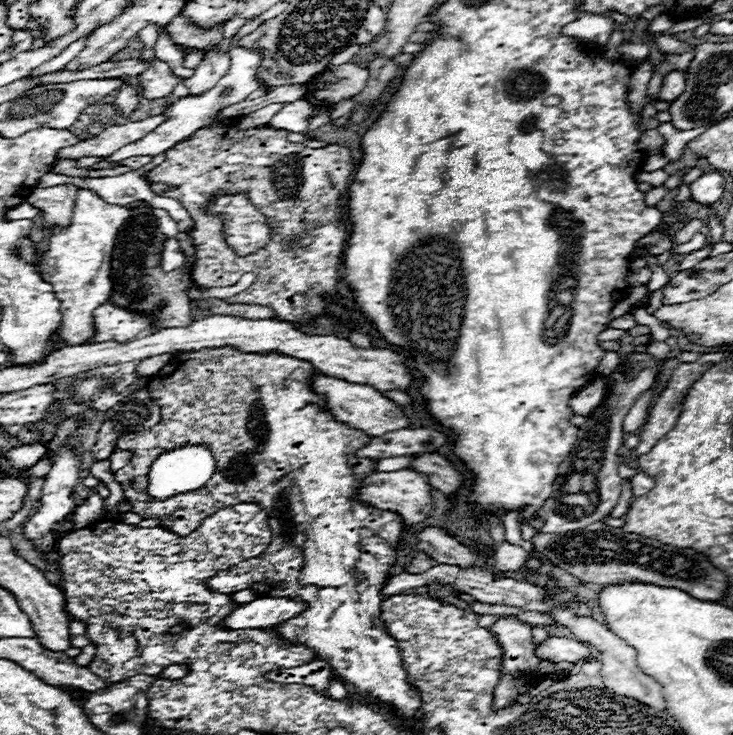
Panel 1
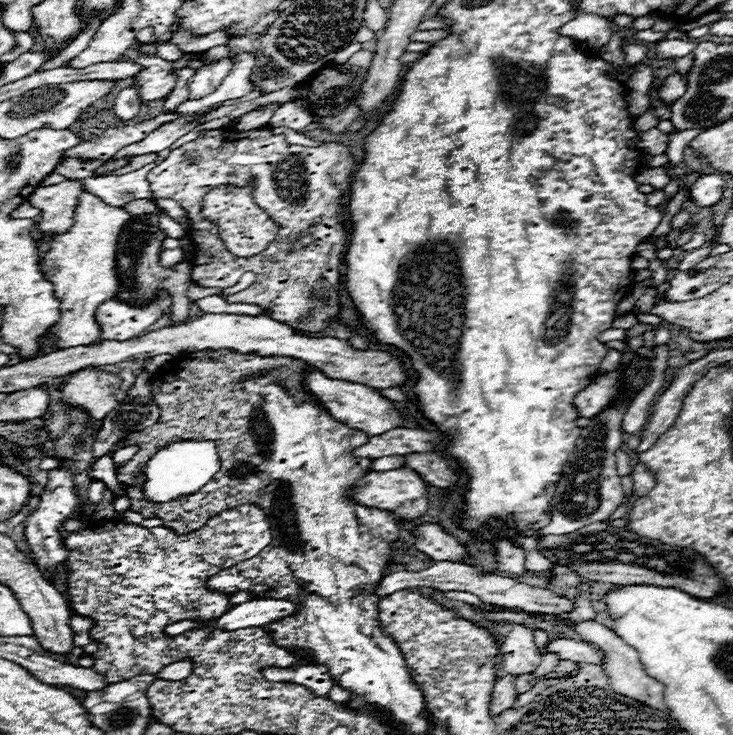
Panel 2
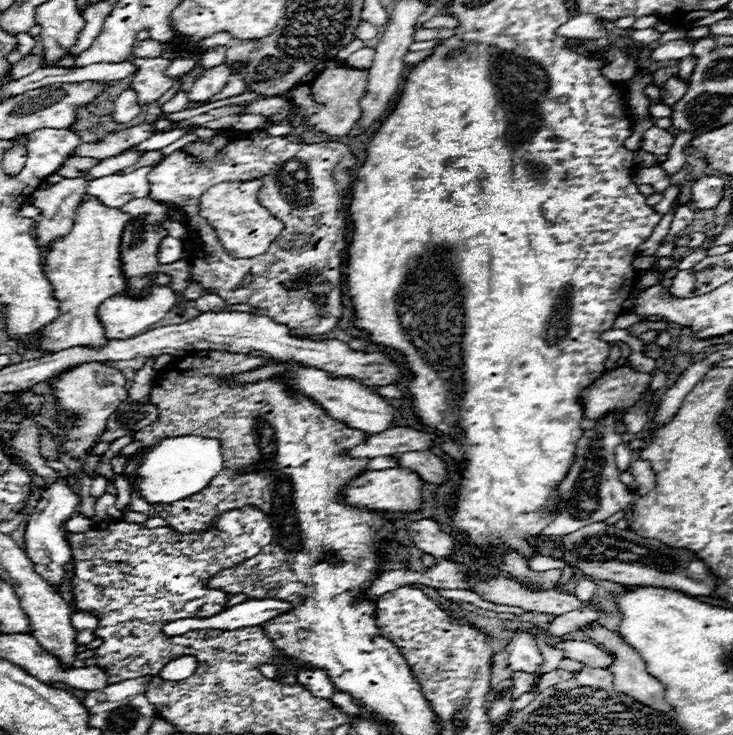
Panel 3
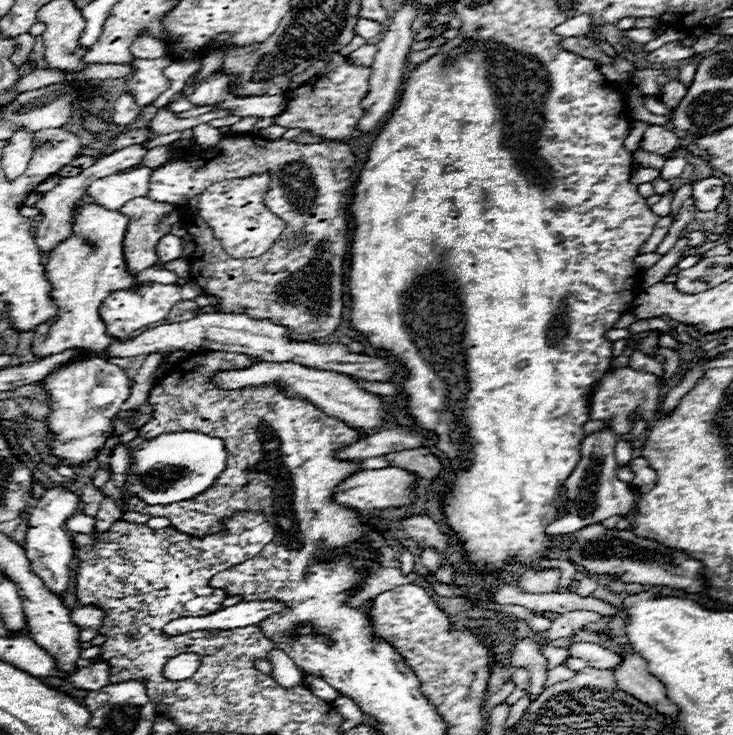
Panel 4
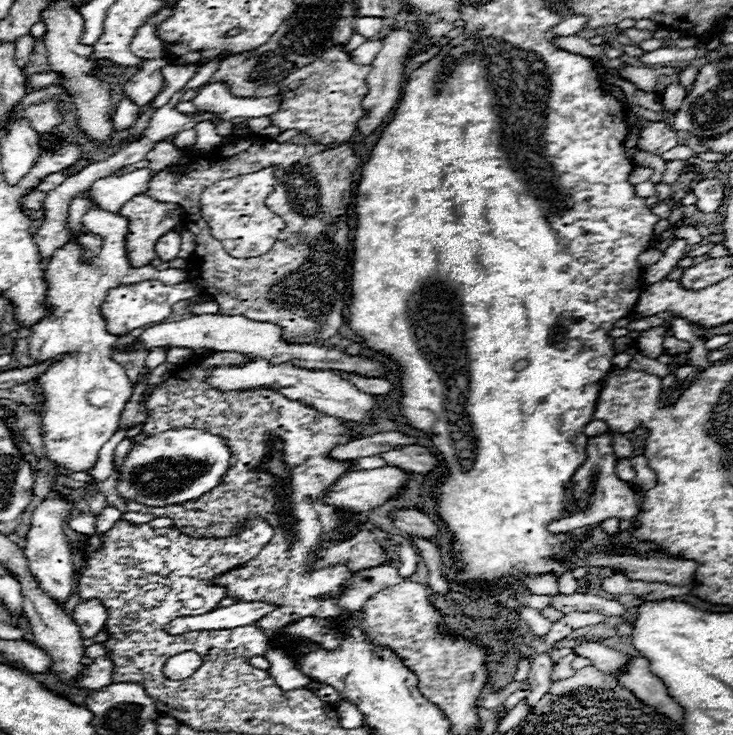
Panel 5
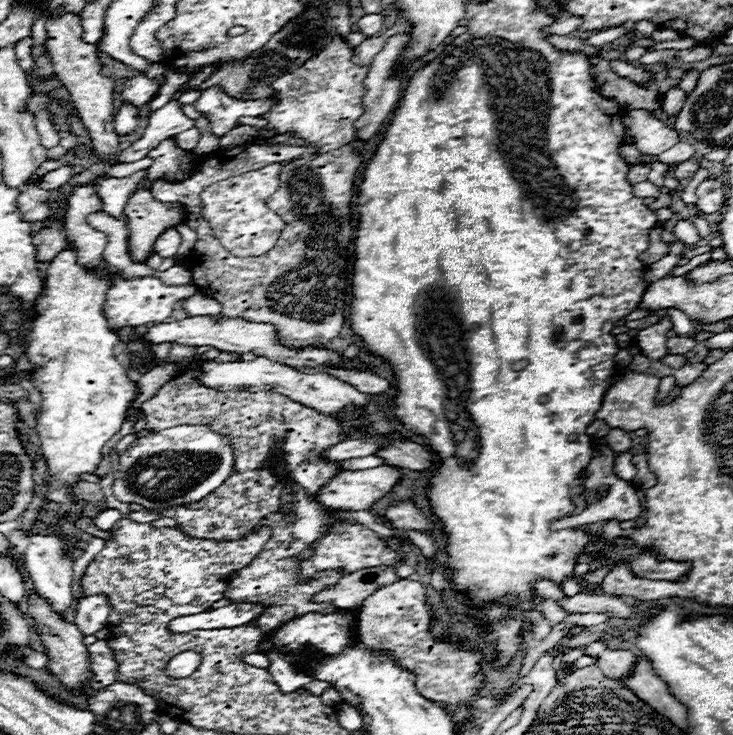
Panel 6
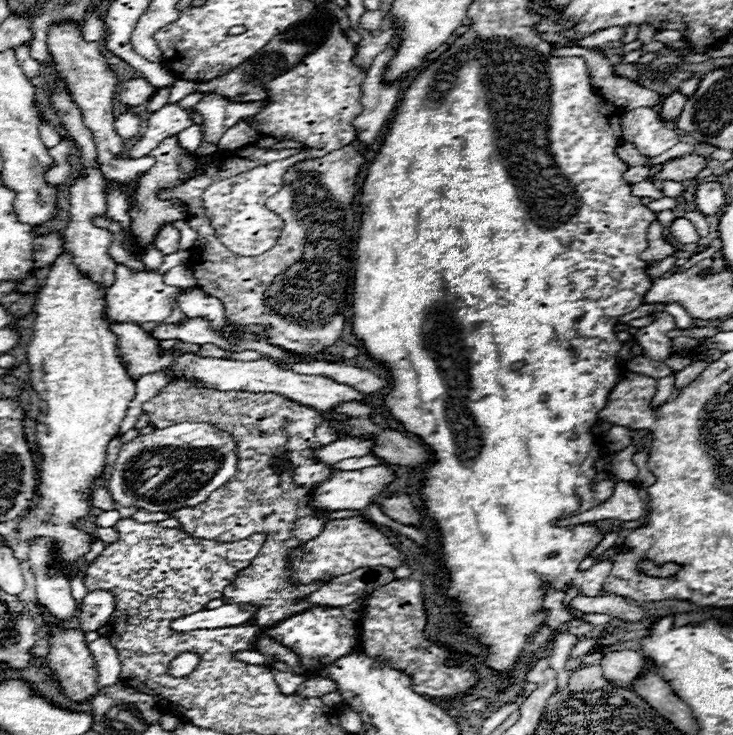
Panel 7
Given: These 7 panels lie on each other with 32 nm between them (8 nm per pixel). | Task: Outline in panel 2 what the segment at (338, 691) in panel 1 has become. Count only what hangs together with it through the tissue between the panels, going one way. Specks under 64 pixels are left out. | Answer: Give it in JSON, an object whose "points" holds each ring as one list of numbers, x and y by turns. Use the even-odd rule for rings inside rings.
{"points":[[332,686,332,690,330,690,330,696,328,696,332,702,336,702,336,704,344,704,348,710,352,710,352,704,350,704,350,700,352,700,352,694,348,692,348,690,344,690,344,688,340,688,340,686]]}

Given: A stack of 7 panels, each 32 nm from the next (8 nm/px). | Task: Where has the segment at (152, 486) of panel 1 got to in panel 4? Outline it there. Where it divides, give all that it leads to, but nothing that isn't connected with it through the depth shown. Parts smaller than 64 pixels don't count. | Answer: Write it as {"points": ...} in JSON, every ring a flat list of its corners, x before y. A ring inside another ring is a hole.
{"points":[[168,432,160,434,152,440,143,441,129,454,129,463,133,467,133,472,126,474,126,492,128,496,136,496,144,504,174,504,180,500,192,500,198,494,206,492,208,488,214,486,216,478,226,470,226,448,222,438,206,436,200,432],[144,472,160,472,156,480,164,480,164,472,180,472,180,476,172,476,172,484,164,488,164,492,156,492,152,484,144,484,140,476]]}

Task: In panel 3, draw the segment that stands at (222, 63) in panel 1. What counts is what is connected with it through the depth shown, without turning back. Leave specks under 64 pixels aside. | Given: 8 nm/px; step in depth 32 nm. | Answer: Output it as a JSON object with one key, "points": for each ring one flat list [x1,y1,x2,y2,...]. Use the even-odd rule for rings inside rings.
{"points":[[216,66,206,74,200,74,196,78,196,82,192,84,192,90,188,92,188,100,190,102,206,102,208,98,214,98,228,80,228,66]]}

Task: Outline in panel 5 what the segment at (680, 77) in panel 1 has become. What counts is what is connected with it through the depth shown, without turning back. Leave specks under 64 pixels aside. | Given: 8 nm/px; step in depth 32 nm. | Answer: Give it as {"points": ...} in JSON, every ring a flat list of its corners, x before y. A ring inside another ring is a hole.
{"points":[[672,84,668,86,664,92,662,92,662,104,664,104,664,110,668,114,674,114,678,106,682,106,686,98,686,90,680,86,680,84]]}

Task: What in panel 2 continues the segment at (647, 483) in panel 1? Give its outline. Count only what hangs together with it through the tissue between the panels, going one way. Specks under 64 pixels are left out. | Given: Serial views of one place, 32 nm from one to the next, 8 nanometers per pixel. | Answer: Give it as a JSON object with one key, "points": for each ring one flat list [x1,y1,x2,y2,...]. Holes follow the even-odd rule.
{"points":[[644,464,634,466,632,478,634,478,634,496,644,496,654,488,654,476]]}

